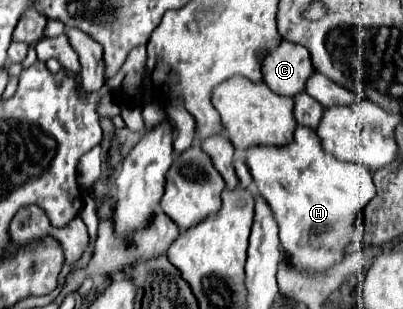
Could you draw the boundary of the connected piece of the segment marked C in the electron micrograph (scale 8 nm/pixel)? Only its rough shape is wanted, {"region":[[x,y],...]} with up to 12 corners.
{"region":[[286,39],[262,57],[264,83],[280,95],[304,91],[310,53]]}

